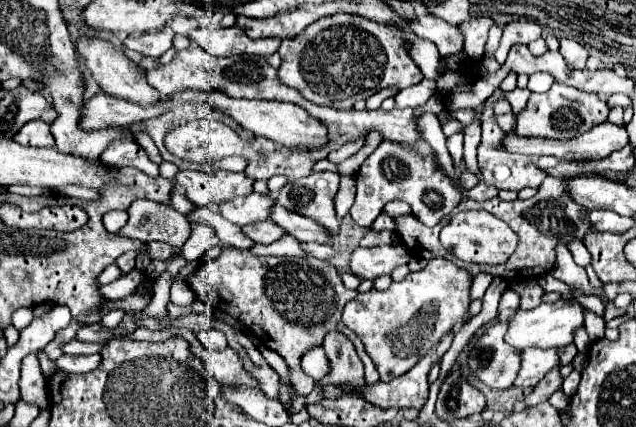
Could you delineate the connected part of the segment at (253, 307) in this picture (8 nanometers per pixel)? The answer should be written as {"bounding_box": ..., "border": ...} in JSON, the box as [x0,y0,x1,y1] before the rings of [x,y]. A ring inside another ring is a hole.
{"bounding_box":[183,249,381,395],"border":[[[225,249],[217,259],[203,263],[191,275],[183,277],[183,281],[195,291],[199,301],[213,308],[225,301],[233,317],[243,321],[263,341],[273,343],[273,351],[291,367],[291,383],[297,393],[307,395],[313,389],[313,379],[299,367],[301,355],[309,347],[321,345],[329,331],[341,331],[355,343],[369,385],[381,381],[379,371],[371,357],[367,357],[359,337],[341,323],[341,311],[347,301],[357,297],[357,291],[343,285],[329,261],[315,257],[253,257],[243,249]]]}

